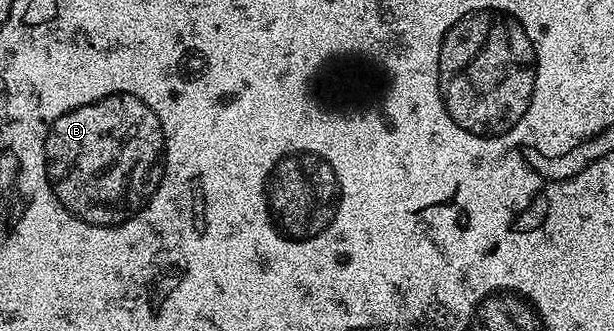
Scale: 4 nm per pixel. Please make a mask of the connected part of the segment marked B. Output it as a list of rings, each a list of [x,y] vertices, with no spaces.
[[[115,91],[109,97],[79,103],[79,107],[67,107],[43,131],[43,179],[47,179],[47,191],[51,191],[51,199],[59,203],[59,211],[67,219],[75,219],[83,227],[95,227],[95,231],[119,231],[119,227],[135,223],[155,203],[155,195],[163,191],[163,179],[167,179],[167,127],[163,127],[159,111],[135,91]]]

